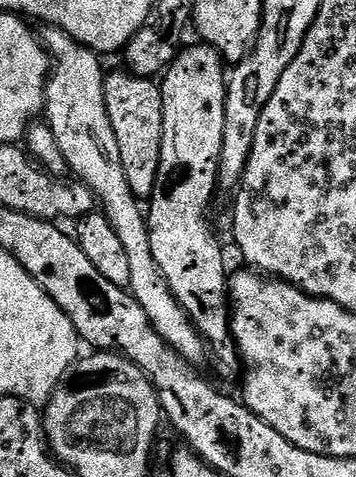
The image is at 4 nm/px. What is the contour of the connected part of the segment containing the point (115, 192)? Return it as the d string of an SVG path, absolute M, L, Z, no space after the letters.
M47 28L44 31L41 41L51 59L45 121L53 136L57 136L57 144L61 147L70 173L95 193L101 212L109 220L109 224L113 224L121 245L125 247L131 281L129 293L135 297L137 304L141 304L141 308L145 308L145 316L149 316L153 328L157 328L165 344L173 347L191 366L202 367L202 362L208 361L209 347L194 324L187 319L187 313L181 308L181 304L177 304L165 276L161 276L157 268L157 260L153 260L144 207L129 188L125 168L121 165L121 148L117 148L117 136L113 132L113 124L109 124L109 112L105 108L105 69L99 63L102 62L100 55L88 46L74 42L61 30Z

